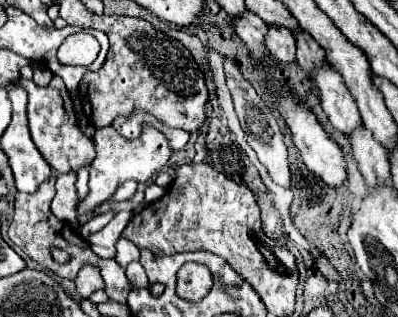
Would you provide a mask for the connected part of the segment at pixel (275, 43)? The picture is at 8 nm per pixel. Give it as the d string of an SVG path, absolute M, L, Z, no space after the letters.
M268 25L268 33L264 37L266 49L270 51L270 55L280 61L280 63L290 63L296 59L294 51L294 35L290 35L288 29L284 27L276 27L276 25Z

